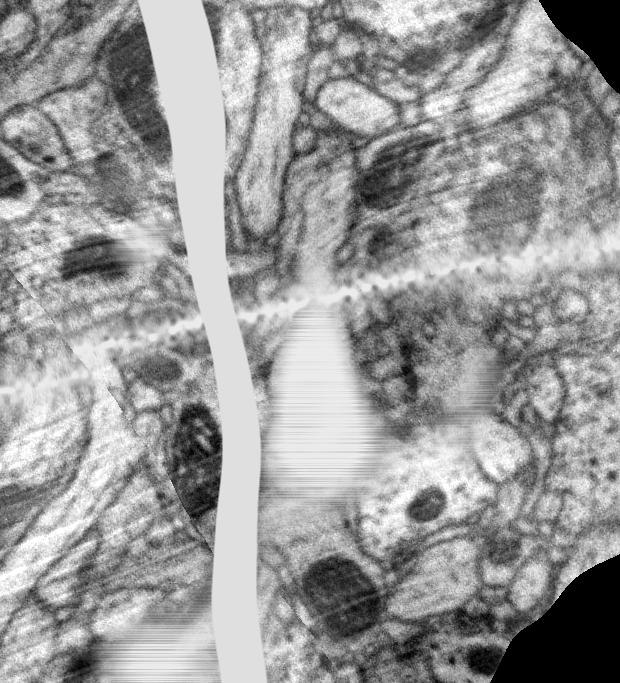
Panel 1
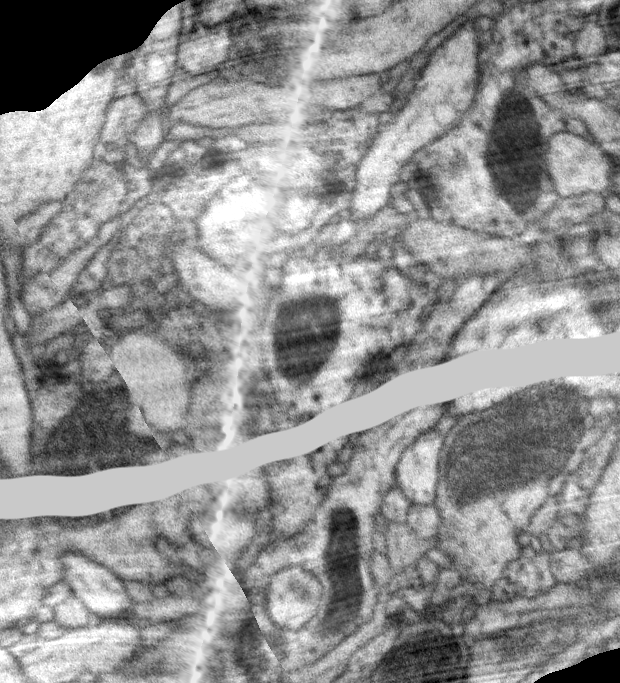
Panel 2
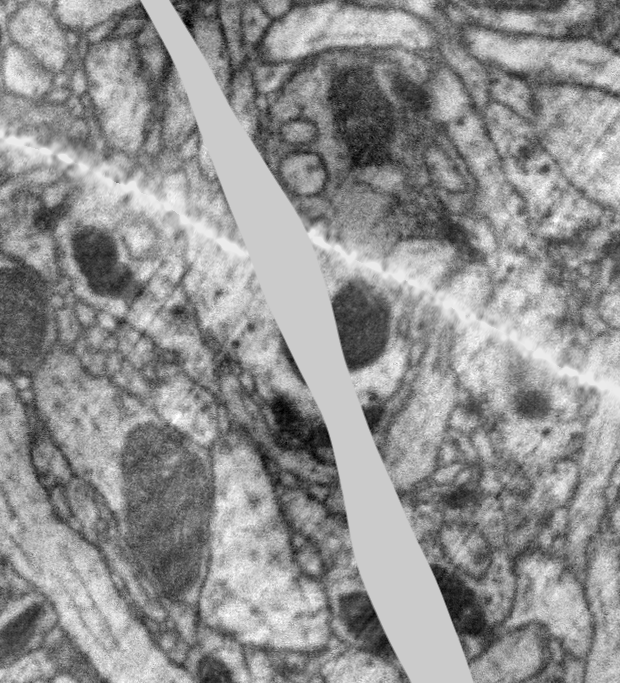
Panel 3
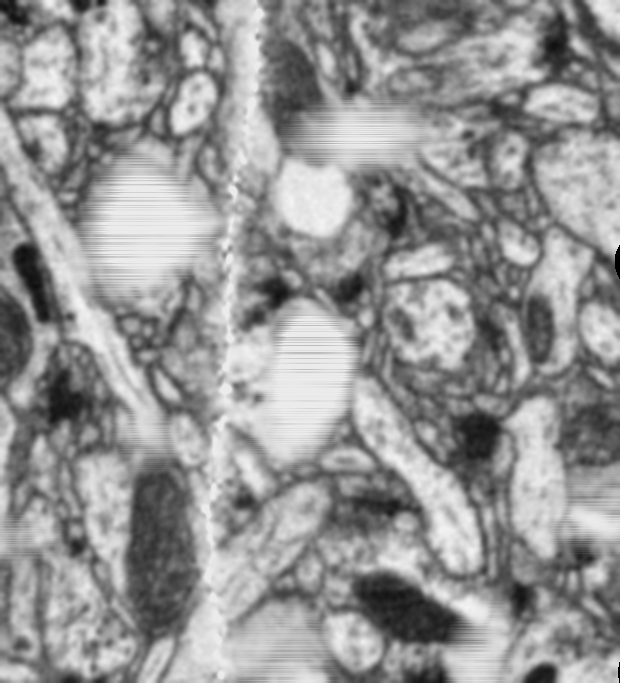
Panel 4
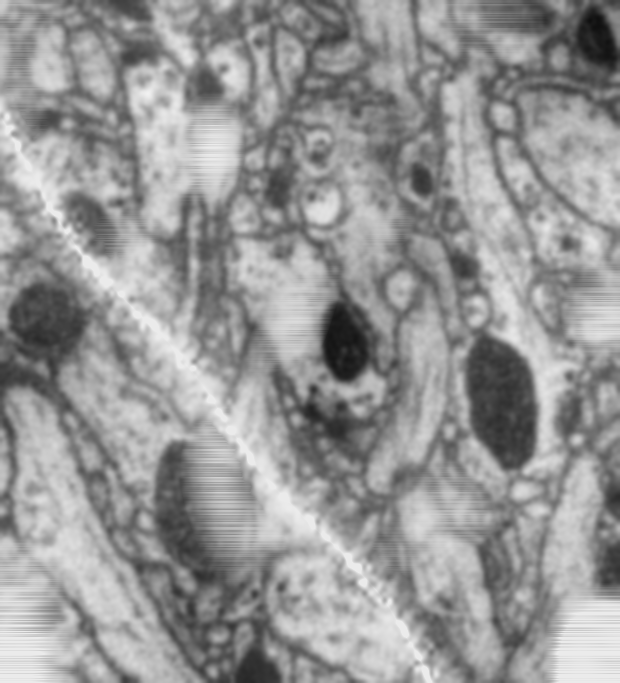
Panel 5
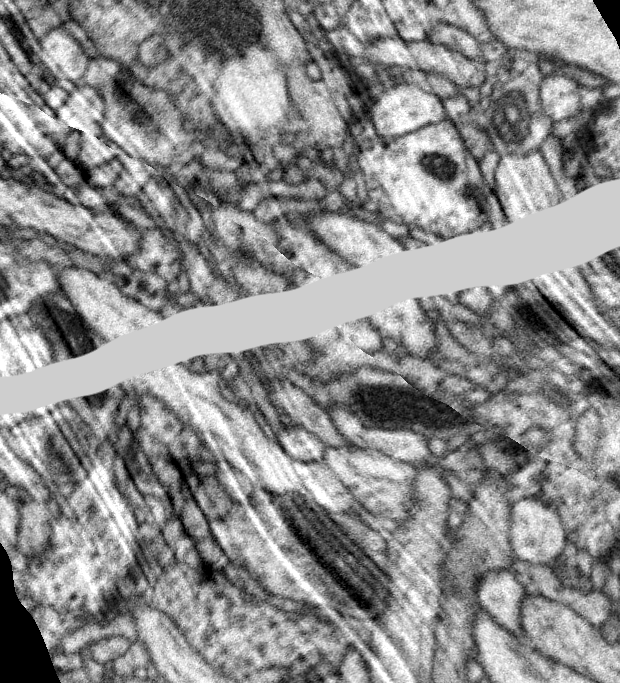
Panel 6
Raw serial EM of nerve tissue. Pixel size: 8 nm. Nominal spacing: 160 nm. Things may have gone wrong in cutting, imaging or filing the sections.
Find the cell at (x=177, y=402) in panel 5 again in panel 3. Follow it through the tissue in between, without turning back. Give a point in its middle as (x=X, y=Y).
(x=139, y=348)

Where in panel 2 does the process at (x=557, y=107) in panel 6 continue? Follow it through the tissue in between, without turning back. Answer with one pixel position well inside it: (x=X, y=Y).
(x=200, y=49)

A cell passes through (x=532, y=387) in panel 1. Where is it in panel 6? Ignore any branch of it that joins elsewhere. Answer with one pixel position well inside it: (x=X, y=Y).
(x=466, y=73)

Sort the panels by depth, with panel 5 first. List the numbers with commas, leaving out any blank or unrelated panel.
5, 3, 2, 4, 6, 1

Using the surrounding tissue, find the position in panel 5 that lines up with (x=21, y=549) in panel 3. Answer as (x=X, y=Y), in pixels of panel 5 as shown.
(x=58, y=571)

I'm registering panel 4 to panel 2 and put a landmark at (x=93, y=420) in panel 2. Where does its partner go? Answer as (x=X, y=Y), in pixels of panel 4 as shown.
(x=309, y=115)

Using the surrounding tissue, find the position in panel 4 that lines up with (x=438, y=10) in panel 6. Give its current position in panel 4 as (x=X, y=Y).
(x=521, y=170)

